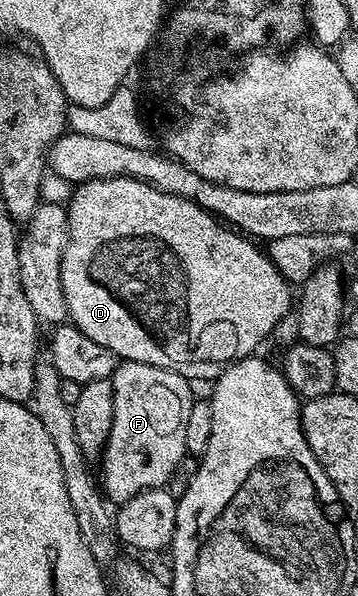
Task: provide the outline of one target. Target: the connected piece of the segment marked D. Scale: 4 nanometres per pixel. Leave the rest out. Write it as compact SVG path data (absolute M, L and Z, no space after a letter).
M109 177L96 178L94 181L83 181L76 186L73 198L67 201L69 214L69 241L63 251L61 260L61 286L69 312L68 320L87 339L95 339L99 347L107 347L121 361L138 361L154 365L167 371L175 371L189 378L190 382L212 382L229 365L252 357L266 340L270 340L273 328L291 311L289 305L289 290L291 285L277 269L272 259L264 252L256 249L254 242L248 236L234 231L228 224L222 223L216 216L187 198L176 197L164 193L163 190L149 185L139 178Z

